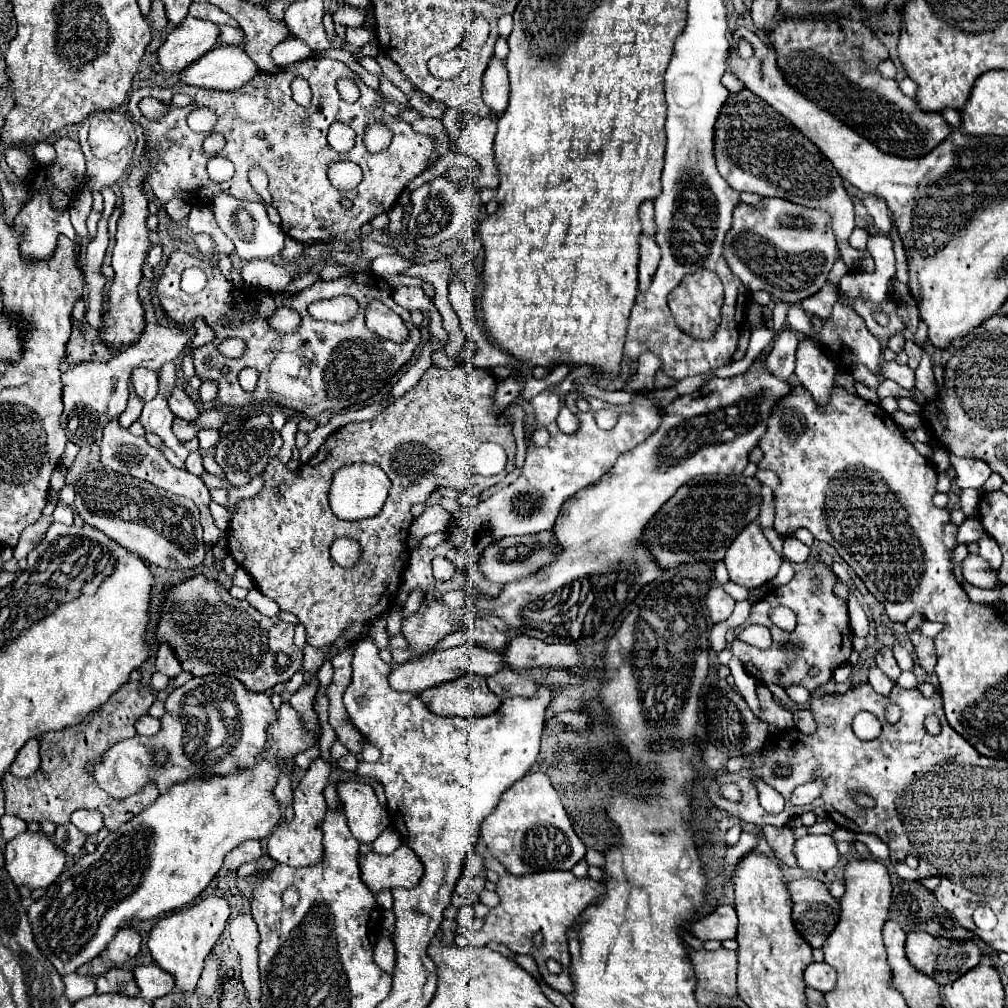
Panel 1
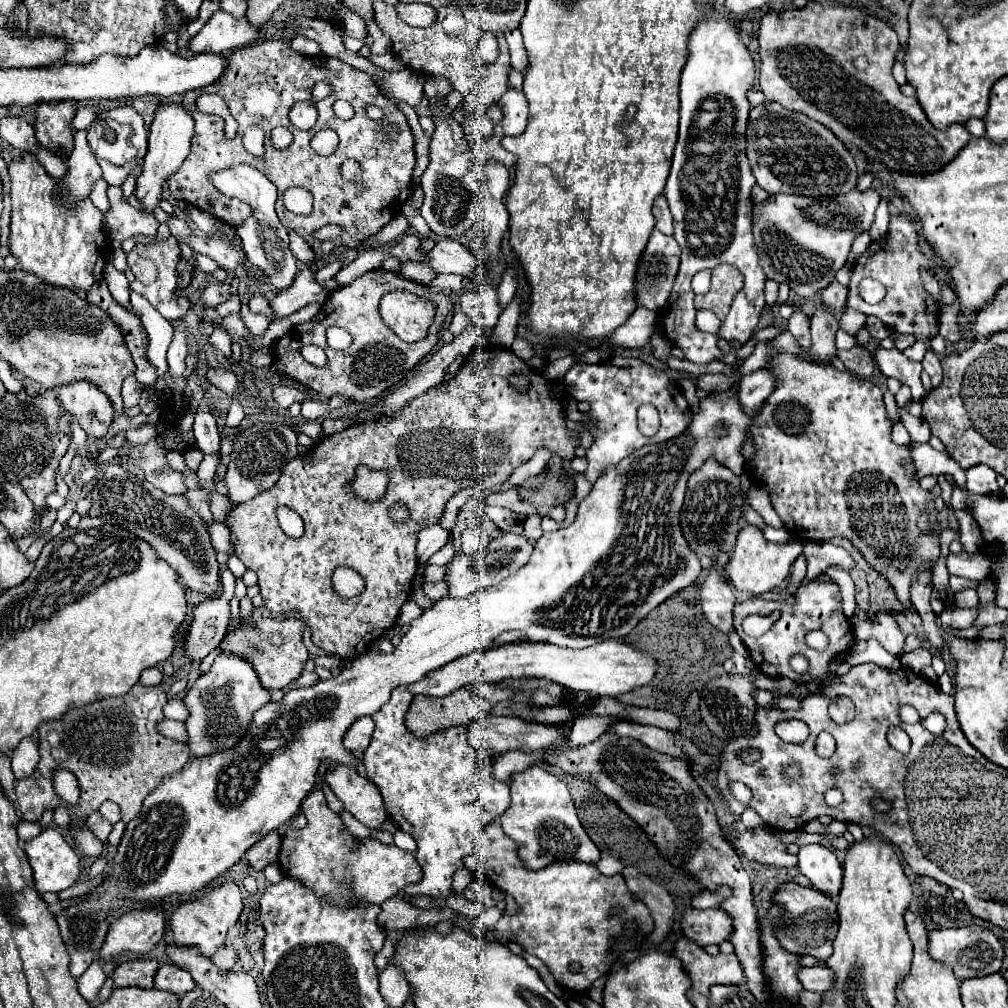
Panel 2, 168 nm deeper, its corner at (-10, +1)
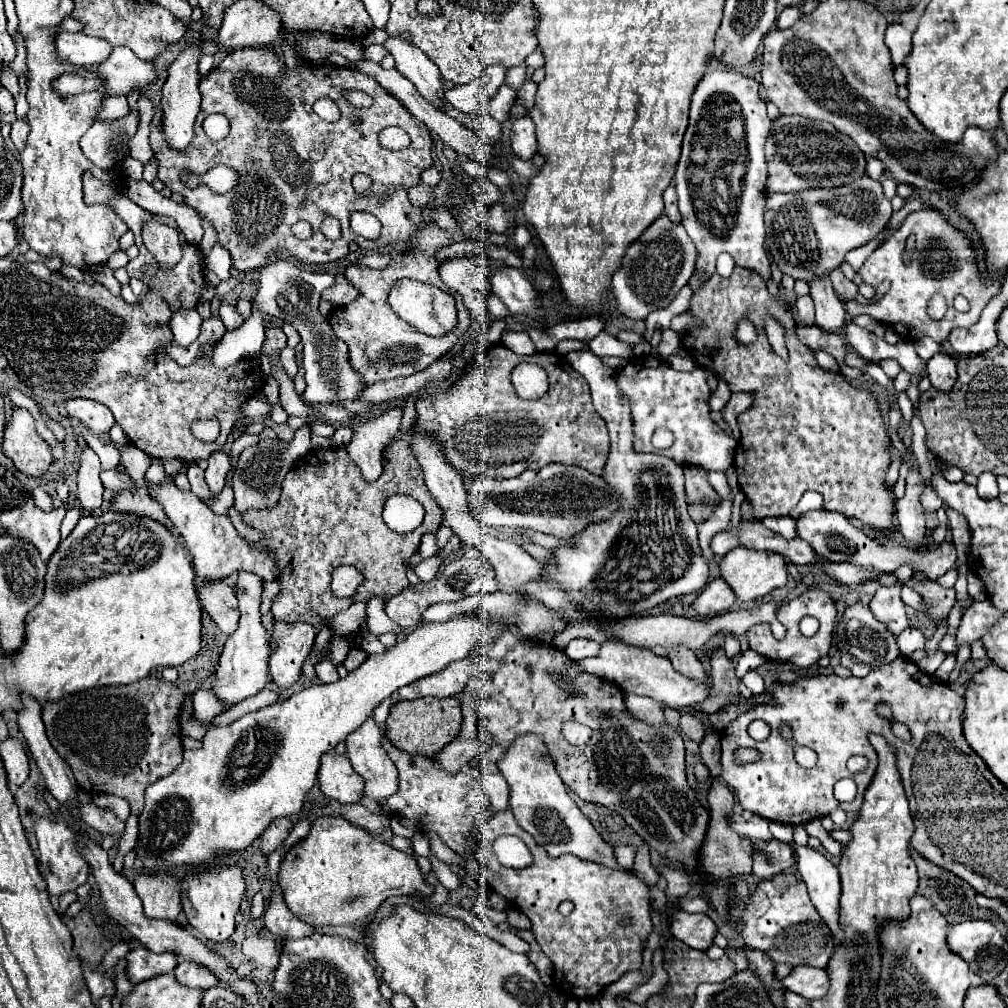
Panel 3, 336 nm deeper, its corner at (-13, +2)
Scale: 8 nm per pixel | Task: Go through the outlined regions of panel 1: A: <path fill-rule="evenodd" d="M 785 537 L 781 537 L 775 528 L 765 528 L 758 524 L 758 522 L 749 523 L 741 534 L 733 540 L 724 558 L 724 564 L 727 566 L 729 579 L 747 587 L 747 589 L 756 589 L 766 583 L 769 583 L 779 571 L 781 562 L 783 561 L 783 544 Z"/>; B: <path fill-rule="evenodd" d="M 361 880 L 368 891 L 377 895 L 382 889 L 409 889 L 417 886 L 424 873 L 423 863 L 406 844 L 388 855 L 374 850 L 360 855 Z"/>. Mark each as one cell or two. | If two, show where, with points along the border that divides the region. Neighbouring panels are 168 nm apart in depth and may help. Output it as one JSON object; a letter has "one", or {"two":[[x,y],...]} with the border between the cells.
{"A":{"two":[[760,525],[758,527],[765,538],[781,556]]},"B":"one"}

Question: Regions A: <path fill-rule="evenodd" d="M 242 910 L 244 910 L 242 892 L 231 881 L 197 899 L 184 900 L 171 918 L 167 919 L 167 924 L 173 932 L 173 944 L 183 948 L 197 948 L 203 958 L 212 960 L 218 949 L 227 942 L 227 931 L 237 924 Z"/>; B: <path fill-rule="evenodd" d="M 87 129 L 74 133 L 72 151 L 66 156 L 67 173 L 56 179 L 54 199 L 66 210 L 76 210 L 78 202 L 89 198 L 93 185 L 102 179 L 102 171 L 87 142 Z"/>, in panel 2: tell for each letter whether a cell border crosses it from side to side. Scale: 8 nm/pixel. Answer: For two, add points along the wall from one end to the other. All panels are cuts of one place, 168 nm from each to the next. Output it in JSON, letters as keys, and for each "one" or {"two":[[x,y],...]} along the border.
{"A":"one","B":"one"}

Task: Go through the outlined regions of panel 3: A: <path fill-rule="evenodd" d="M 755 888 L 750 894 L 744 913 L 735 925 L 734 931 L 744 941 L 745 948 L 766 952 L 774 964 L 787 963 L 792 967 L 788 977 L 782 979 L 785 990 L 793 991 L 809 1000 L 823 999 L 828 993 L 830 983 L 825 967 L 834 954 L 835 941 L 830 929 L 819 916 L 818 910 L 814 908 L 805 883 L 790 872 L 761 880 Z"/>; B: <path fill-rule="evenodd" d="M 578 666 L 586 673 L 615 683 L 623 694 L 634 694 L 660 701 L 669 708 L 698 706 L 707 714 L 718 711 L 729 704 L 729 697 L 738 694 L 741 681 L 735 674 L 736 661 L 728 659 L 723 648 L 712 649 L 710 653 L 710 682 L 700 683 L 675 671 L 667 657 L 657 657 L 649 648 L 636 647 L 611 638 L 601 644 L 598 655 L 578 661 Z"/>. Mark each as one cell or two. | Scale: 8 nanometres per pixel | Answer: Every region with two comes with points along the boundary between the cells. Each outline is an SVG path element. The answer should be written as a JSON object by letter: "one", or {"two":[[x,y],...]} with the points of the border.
{"A":{"two":[[792,968],[799,964],[810,964],[824,968]]},"B":{"two":[[710,682],[709,696],[698,706]]}}

